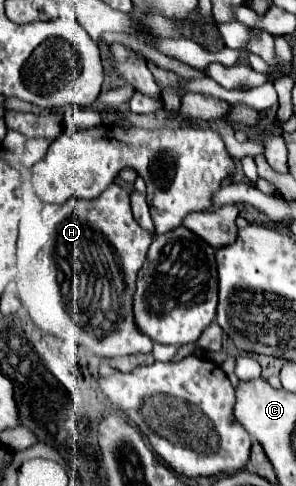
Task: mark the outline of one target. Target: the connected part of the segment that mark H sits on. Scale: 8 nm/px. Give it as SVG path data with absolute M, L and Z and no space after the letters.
M111 184L99 198L93 200L77 200L71 198L65 204L43 204L43 208L39 210L39 220L31 222L29 226L19 226L19 238L17 238L17 296L27 298L27 306L31 312L39 312L39 316L43 318L43 310L51 310L51 308L65 308L67 314L71 316L71 320L75 322L75 326L83 332L83 338L79 338L79 344L87 350L91 350L97 356L103 358L119 358L119 356L127 356L127 354L137 354L137 352L151 352L153 348L153 340L149 336L145 336L137 324L135 324L135 316L133 316L133 294L135 294L135 280L137 280L137 272L145 262L147 256L147 248L153 242L153 238L149 236L149 232L145 232L131 214L131 204L129 204L129 188L121 186L121 184Z

